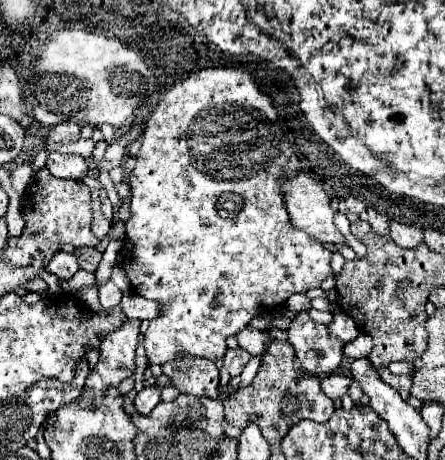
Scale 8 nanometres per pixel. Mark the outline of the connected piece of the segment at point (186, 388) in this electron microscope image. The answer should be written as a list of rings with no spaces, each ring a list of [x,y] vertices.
[[[182,356],[182,360],[162,364],[162,372],[182,394],[208,398],[218,396],[218,368],[210,360]]]

